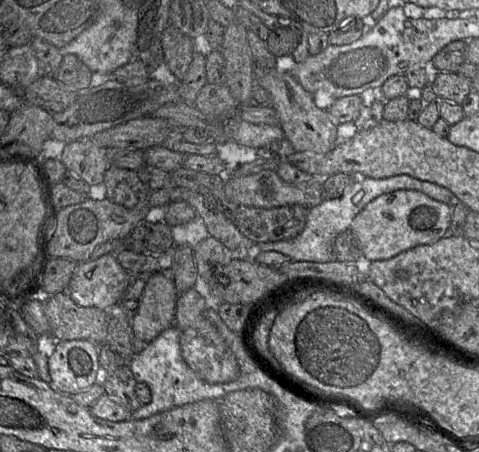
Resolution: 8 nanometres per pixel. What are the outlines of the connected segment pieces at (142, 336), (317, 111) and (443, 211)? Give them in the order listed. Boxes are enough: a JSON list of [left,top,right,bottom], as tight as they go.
[[132,272,178,352],[258,67,337,154],[350,190,452,261]]

